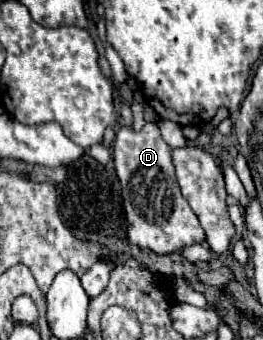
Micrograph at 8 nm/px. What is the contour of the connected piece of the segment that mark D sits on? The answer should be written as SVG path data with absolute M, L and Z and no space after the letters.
M146 123L142 131L134 131L132 127L120 127L112 145L112 161L114 161L118 181L122 185L122 199L124 199L130 243L144 249L152 249L154 253L174 253L186 245L204 241L204 229L200 227L198 217L194 215L188 201L182 197L178 189L174 163L172 163L172 147L162 139L156 123Z

